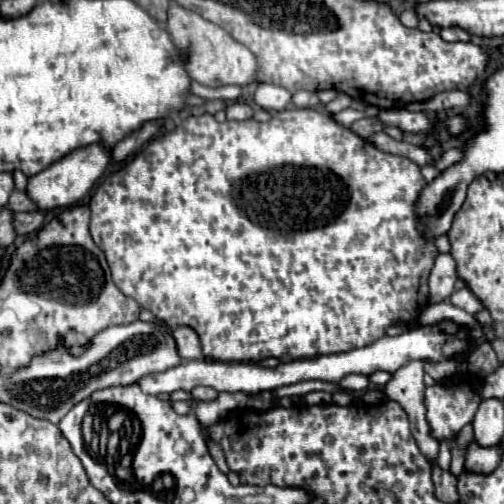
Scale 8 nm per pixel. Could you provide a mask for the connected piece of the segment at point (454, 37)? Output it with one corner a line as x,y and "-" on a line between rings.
445,27
445,29
441,29
441,37
445,41
469,41
471,39
469,31
465,31
461,27

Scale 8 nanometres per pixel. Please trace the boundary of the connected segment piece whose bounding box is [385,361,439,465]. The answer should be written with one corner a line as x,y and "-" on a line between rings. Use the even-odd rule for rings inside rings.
409,361
405,367
393,373
393,379
385,385
385,395
397,401
409,415
411,433
421,453
435,465
439,455
439,443
429,435
429,423
425,419
425,383
423,383
423,361

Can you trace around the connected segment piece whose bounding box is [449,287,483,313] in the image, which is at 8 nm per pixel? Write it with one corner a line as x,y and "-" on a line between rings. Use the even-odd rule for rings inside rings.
467,287
455,291
455,293
449,297
449,301
451,301
455,307
465,309
467,313
477,313
479,309
483,309
481,301
479,301
479,299
477,299
477,297
467,289

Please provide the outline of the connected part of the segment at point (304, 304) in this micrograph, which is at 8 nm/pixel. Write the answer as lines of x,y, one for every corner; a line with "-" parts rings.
285,109
285,111
277,111
273,113
273,117
265,123
259,123
255,119
247,119
247,121
215,121
213,115
199,115
199,117
187,117
181,127
173,129
171,133
159,135
155,137
133,161
129,161
123,169
115,171
113,175
109,175
95,191
95,195
89,201
91,207
91,237
97,243
97,247
101,247
101,251
107,257
107,263
111,267
113,273
113,281
115,285
127,295
133,297
135,301
139,301
139,305
143,309
149,309
163,325
167,325
169,329
175,329
177,325
189,325
197,331
197,335
201,337
201,345
203,345
203,353
215,361
225,361
225,363
257,363
261,359
267,357
275,357
281,363
289,363
293,359
315,359
317,355
333,355
337,351
351,351
353,347
367,347
369,343
375,343
377,339
381,339
385,335
385,329
389,329
391,325
407,325
411,321
415,321
421,311
429,305
429,273
433,267
433,261
437,257
437,247
433,241
423,241
423,235
419,231
419,217
417,217
417,201
421,191
425,189
427,181
421,175
421,169
407,157
401,155
391,155
385,153
381,149
377,149
373,143
369,143
369,153
367,153
367,139
355,135
351,129
339,125
329,113
321,111
321,109

